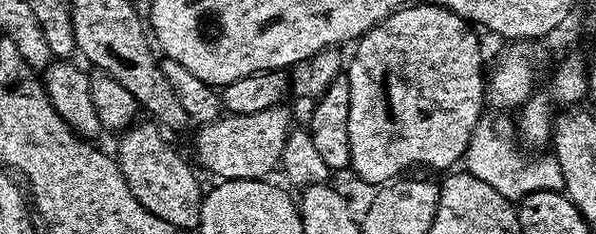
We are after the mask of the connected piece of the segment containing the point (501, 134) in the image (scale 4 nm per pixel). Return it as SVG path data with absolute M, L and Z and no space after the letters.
M484 114L476 122L472 138L466 147L465 171L492 186L492 189L502 194L509 202L521 202L525 196L533 192L562 192L564 174L558 159L552 154L525 156L518 149L518 140L520 144L520 132L515 121L513 124L506 116Z

